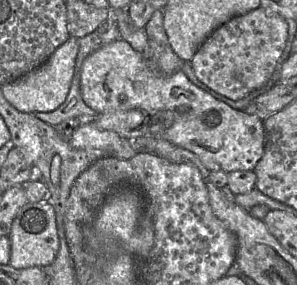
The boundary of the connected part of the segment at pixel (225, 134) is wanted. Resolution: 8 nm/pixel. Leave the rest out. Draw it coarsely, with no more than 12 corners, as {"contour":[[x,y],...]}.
{"contour":[[117,39],[84,61],[99,115],[150,134],[211,171],[252,171],[264,122]]}

